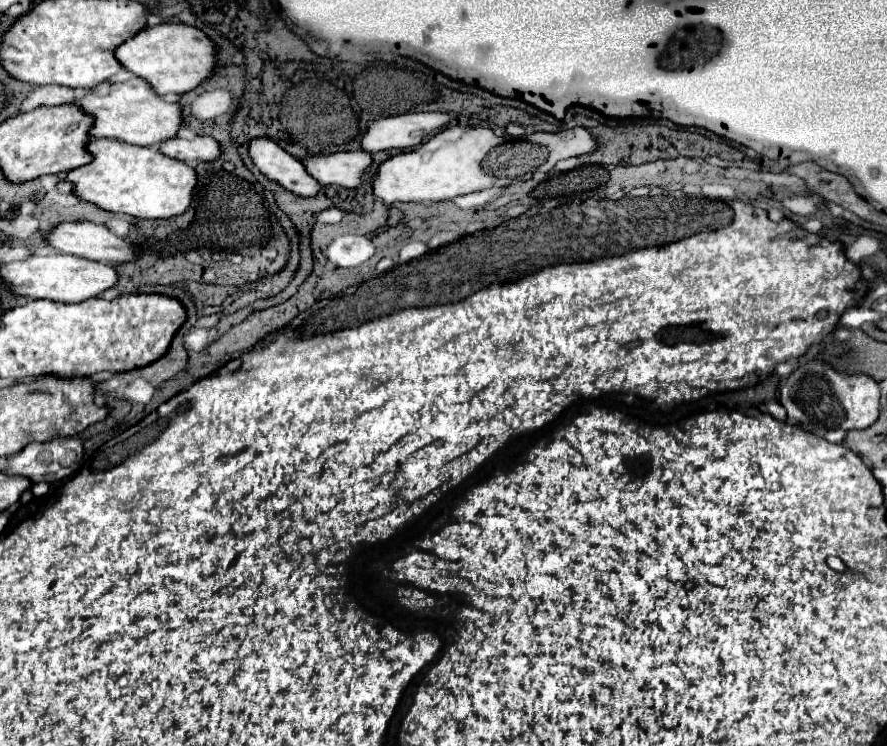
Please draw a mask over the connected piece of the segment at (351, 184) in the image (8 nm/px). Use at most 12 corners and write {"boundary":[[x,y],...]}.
{"boundary":[[367,151],[309,157],[323,185],[359,189],[373,159]]}

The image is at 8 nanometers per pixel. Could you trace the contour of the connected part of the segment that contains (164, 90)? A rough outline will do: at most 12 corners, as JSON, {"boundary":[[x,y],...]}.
{"boundary":[[185,23],[147,27],[117,47],[159,95],[217,71],[217,43]]}

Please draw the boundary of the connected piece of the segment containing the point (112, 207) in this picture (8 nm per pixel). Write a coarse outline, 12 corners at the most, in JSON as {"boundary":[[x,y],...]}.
{"boundary":[[91,139],[73,193],[141,219],[183,215],[197,171],[117,139]]}

